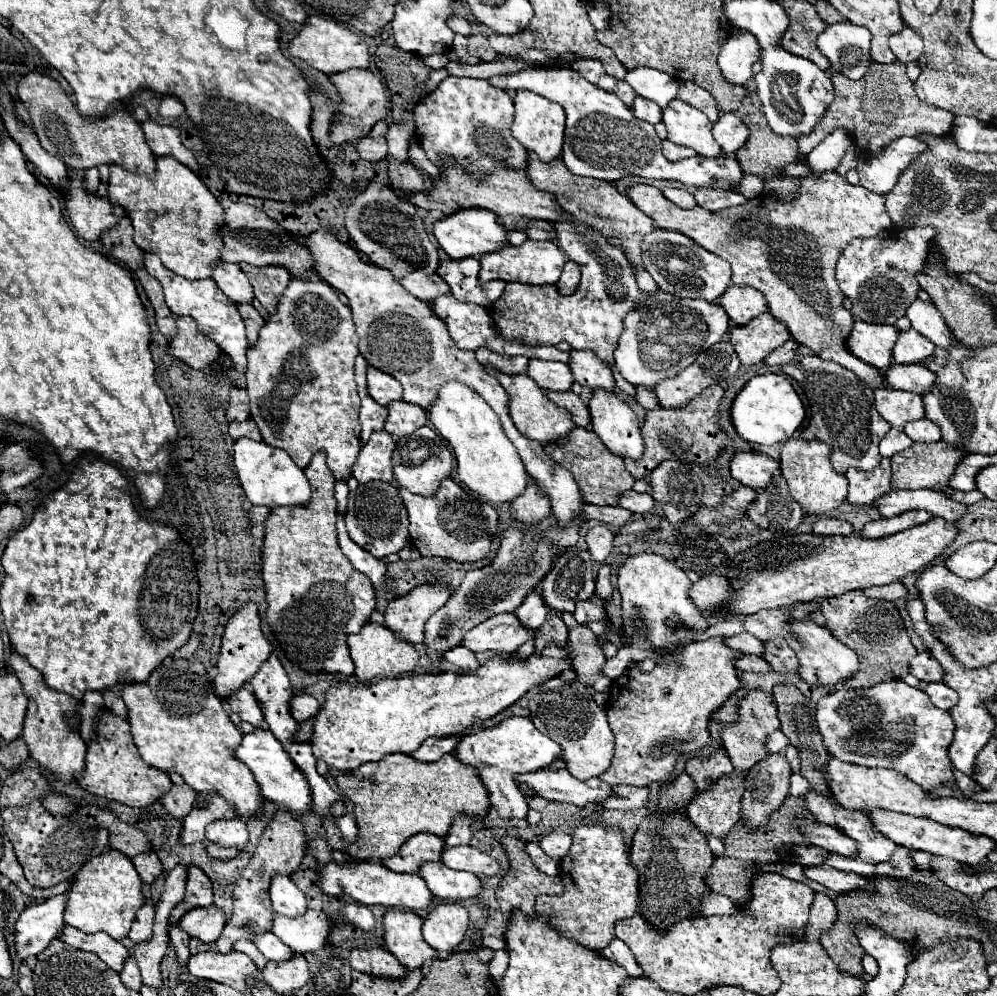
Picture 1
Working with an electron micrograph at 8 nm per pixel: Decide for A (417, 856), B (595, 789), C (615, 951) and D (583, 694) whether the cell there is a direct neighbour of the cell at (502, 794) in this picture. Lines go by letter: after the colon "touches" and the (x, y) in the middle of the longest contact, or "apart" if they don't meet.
A: apart
B: touches (527, 773)
C: apart
D: touches (547, 735)

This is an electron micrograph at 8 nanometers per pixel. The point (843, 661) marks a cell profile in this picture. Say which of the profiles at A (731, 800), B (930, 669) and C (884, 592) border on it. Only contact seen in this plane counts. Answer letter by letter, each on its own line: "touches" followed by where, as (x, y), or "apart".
A: apart
B: apart
C: apart

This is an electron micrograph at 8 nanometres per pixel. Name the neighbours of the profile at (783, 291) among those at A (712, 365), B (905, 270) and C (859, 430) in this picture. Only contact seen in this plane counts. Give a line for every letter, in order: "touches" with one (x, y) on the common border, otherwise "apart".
A: apart
B: touches (843, 251)
C: touches (844, 367)

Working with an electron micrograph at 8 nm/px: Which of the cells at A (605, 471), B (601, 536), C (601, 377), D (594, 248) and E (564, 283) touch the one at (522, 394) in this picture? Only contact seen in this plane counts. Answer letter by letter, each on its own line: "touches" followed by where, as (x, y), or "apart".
A: touches (562, 440)
B: apart
C: apart
D: apart
E: apart

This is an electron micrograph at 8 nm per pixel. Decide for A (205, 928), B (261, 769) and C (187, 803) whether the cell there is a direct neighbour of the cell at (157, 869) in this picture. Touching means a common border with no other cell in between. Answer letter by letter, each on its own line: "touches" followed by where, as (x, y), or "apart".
A: apart
B: apart
C: apart

